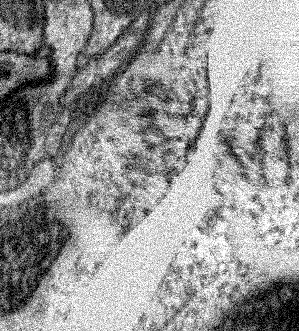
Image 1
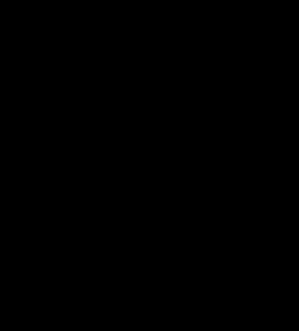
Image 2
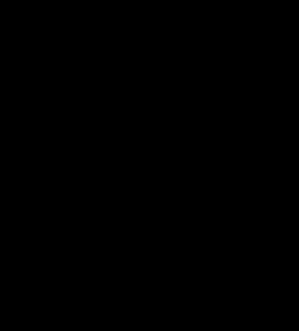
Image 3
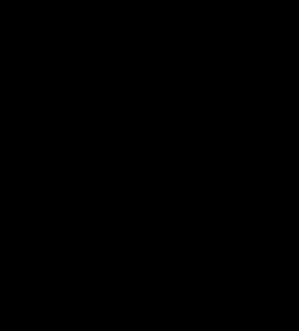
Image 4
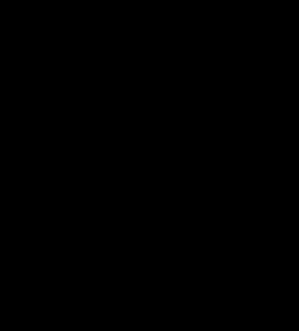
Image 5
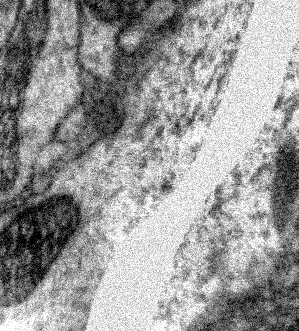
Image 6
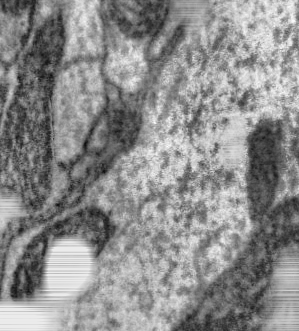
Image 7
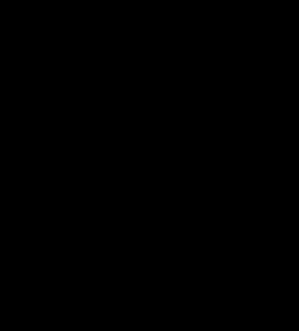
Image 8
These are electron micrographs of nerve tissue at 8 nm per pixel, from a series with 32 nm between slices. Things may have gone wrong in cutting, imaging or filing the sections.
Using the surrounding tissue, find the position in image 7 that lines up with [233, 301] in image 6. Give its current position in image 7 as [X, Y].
[209, 290]

